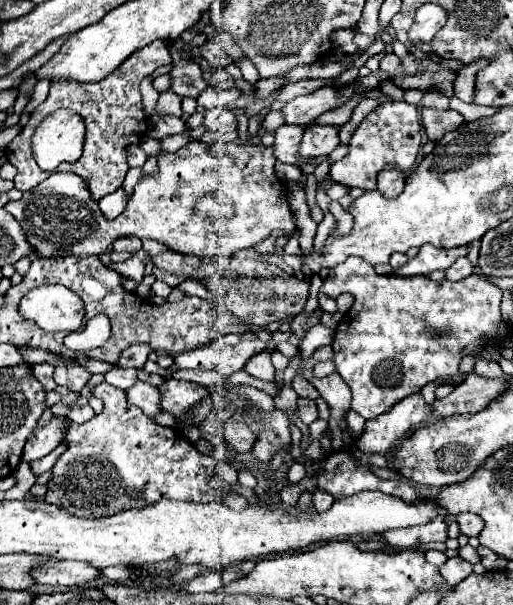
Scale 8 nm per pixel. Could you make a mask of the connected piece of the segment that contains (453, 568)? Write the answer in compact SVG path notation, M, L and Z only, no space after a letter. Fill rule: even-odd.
M461 556L449 558L443 566L439 566L439 574L441 578L445 578L445 586L457 586L471 572L473 572L473 564L465 562Z

